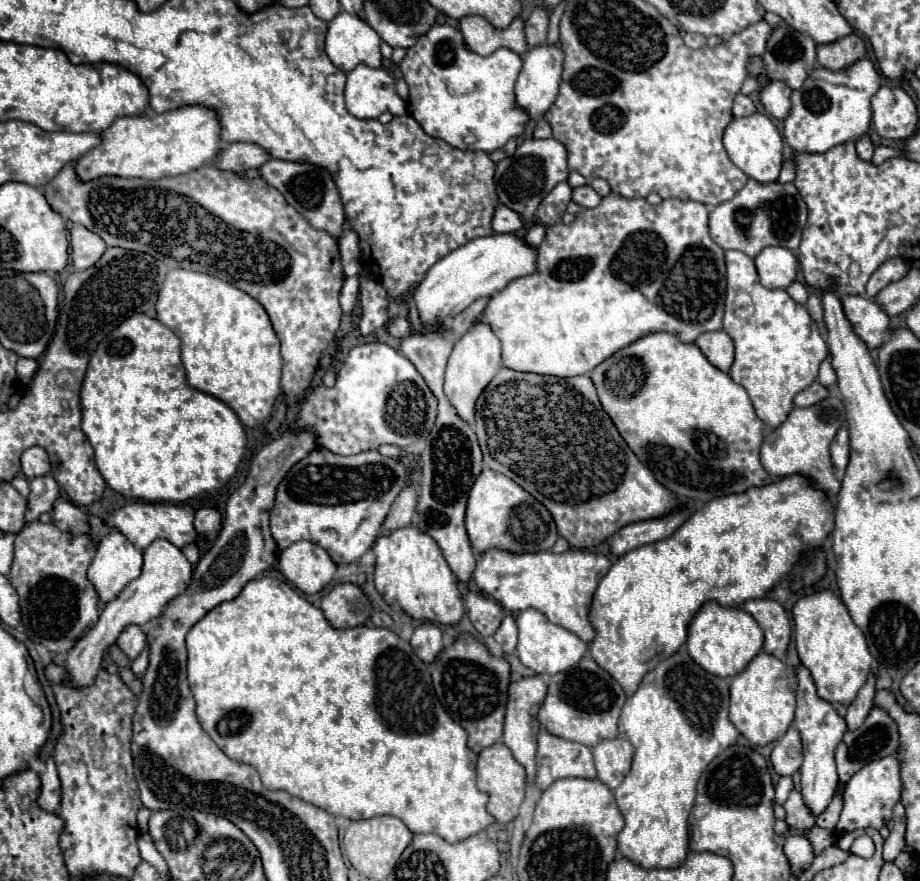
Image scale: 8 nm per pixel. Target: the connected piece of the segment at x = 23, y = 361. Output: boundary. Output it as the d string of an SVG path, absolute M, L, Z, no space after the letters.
M20 358L18 360L16 372L18 372L18 378L22 380L22 384L30 384L36 368L38 368L38 362L36 360L30 360L30 358Z

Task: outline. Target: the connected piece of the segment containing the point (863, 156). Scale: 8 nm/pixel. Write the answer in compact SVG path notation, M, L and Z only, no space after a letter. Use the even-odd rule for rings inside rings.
M868 136L856 142L856 154L858 154L860 160L870 160L872 152L874 152L874 146L872 146L872 142L870 142Z

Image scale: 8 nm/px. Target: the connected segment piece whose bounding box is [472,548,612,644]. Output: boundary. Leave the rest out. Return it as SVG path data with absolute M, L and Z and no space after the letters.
M490 548L480 554L472 578L482 592L490 594L506 610L522 612L526 608L536 608L546 614L550 622L560 624L590 644L594 630L590 630L590 622L586 622L586 606L590 606L590 594L594 594L594 586L598 586L602 574L606 574L610 566L612 564L606 556L588 550L568 550L560 554L550 550L516 554L510 550Z

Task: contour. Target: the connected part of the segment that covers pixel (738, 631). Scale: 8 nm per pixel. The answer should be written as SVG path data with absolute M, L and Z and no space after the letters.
M706 602L688 626L686 648L690 658L706 672L722 678L738 674L738 670L742 670L742 666L746 666L746 662L754 658L754 654L762 652L762 644L764 634L758 622L754 622L754 618L746 614L746 610L736 606L720 606L718 602Z

